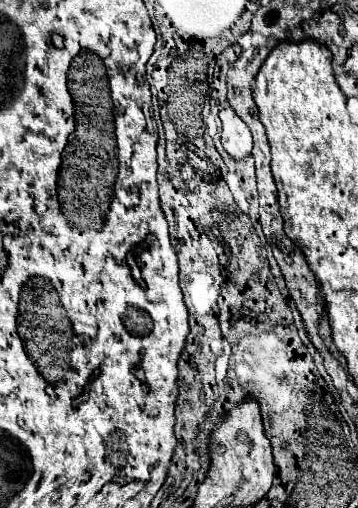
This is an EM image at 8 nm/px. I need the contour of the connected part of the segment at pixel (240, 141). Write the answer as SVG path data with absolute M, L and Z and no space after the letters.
M231 108L221 110L219 118L223 122L221 144L227 150L227 154L235 160L249 156L251 148L253 148L253 140L251 140L251 132L249 132L247 124Z

